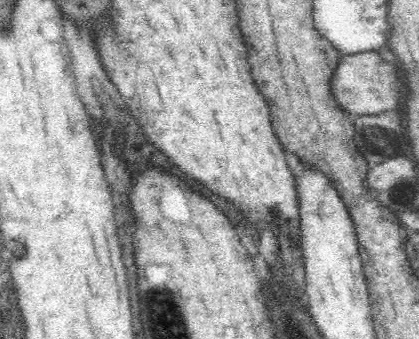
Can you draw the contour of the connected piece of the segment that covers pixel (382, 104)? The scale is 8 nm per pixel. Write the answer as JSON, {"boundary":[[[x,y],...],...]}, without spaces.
{"boundary":[[[384,52],[343,53],[331,77],[332,95],[342,110],[348,113],[351,121],[361,115],[378,115],[385,111],[397,112],[403,99],[397,69],[393,59]]]}

